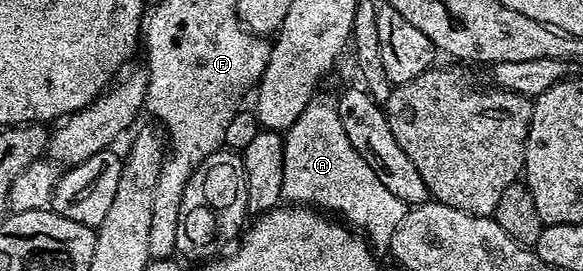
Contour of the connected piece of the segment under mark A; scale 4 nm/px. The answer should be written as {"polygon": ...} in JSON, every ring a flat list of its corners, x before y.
{"polygon":[[312,102,285,133,283,199,344,216,342,218,349,225,367,236,377,251,387,251,392,234,400,228,409,207,396,194,389,193,388,186,381,182,368,162,353,149,337,109,333,105,318,103]]}

